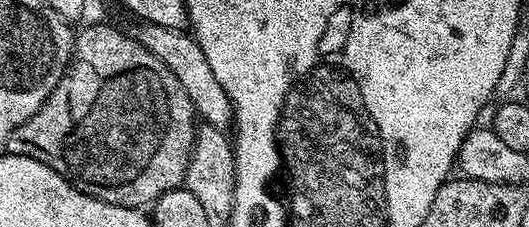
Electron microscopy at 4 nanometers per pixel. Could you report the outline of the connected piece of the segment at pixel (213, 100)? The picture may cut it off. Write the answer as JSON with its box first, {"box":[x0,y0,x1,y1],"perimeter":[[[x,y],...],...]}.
{"box":[133,23,233,131],"perimeter":[[[139,23],[136,26],[136,29],[133,29],[135,40],[141,43],[141,47],[153,51],[153,55],[157,55],[157,59],[161,59],[161,63],[165,63],[165,67],[169,67],[173,75],[177,75],[177,83],[185,87],[185,95],[189,95],[189,99],[195,104],[196,114],[206,124],[224,131],[230,130],[233,125],[233,106],[221,83],[217,83],[217,75],[213,75],[209,59],[205,59],[205,51],[201,51],[194,36],[181,29],[170,29],[160,25]]]}

